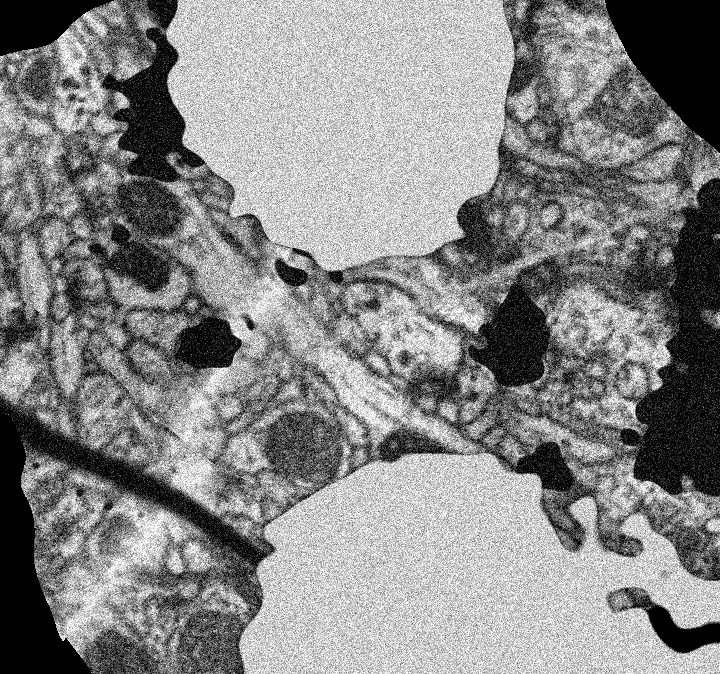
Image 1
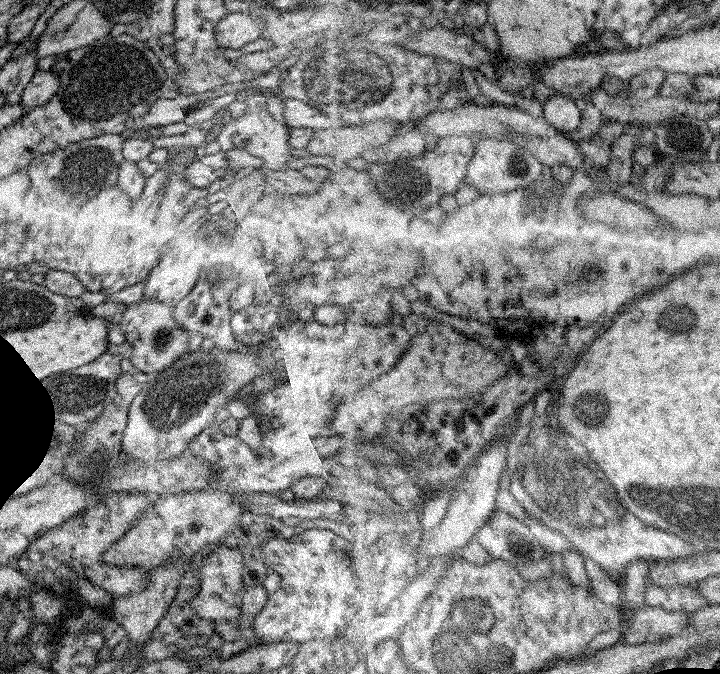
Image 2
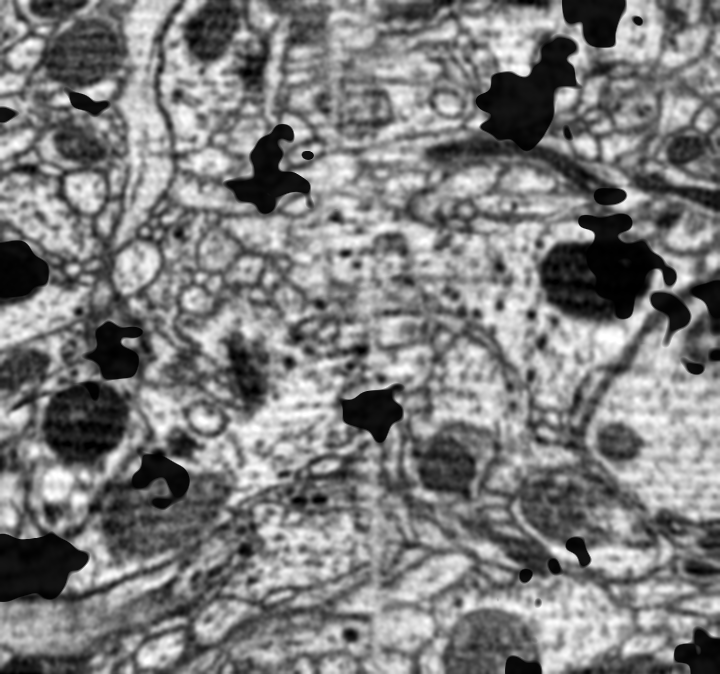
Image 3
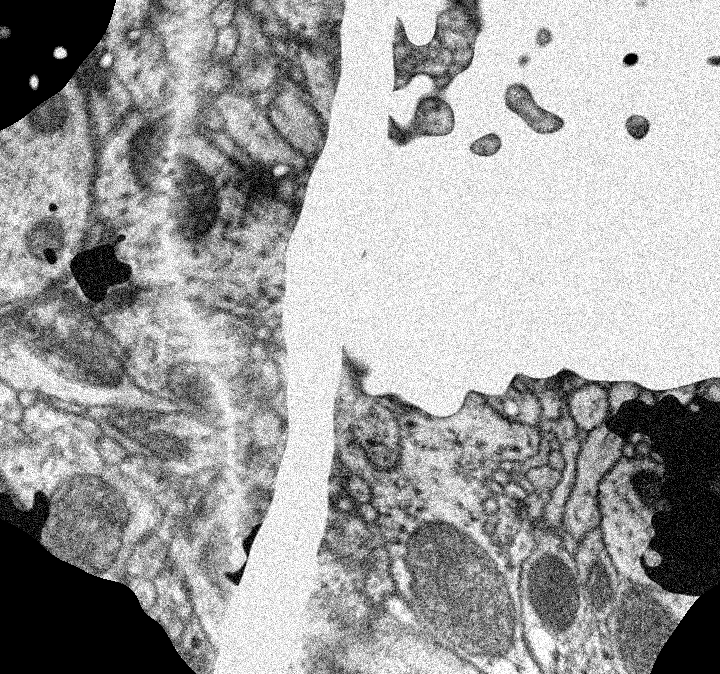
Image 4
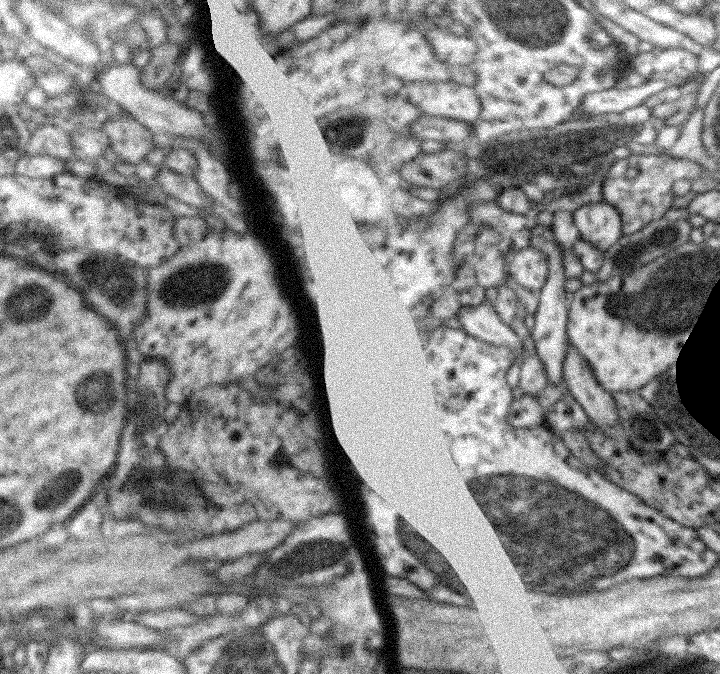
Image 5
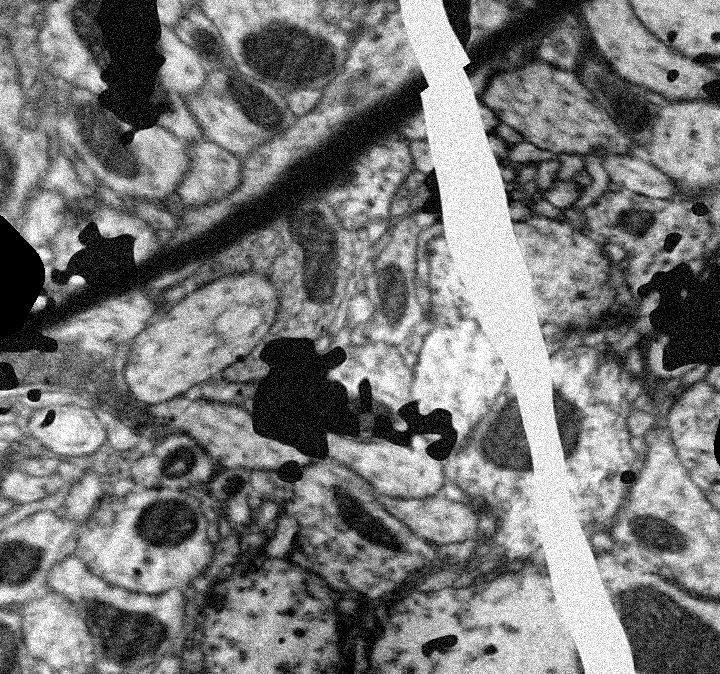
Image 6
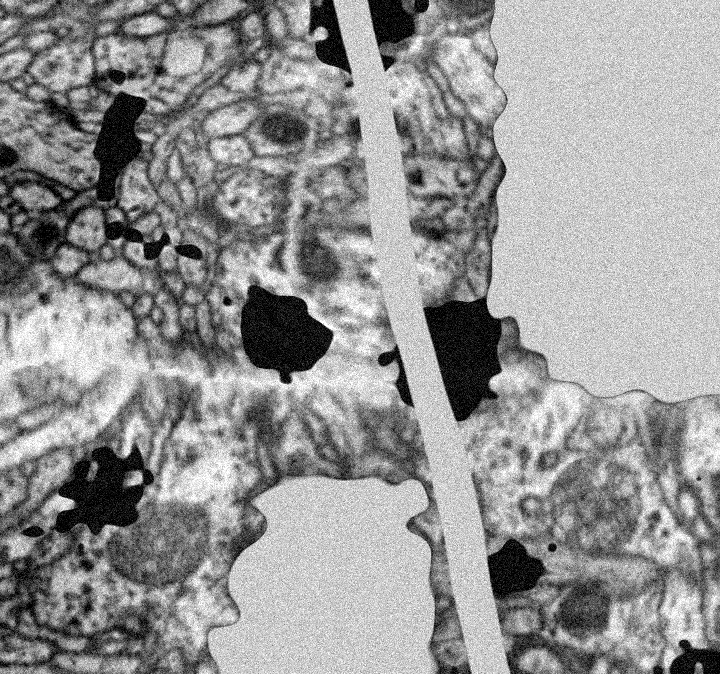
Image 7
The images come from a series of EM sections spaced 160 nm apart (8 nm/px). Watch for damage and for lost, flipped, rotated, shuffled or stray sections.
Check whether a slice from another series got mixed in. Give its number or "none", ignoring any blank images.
6

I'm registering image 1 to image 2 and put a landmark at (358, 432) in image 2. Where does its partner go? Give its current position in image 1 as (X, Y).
(454, 282)

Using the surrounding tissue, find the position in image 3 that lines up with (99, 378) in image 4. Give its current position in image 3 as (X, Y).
(539, 520)

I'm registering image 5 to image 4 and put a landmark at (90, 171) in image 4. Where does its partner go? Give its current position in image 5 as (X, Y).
(118, 326)

